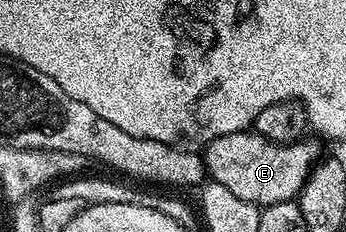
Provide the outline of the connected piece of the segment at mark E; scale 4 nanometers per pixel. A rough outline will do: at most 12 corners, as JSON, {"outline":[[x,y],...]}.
{"outline":[[245,129],[206,143],[210,181],[262,208],[290,202],[321,158]]}

